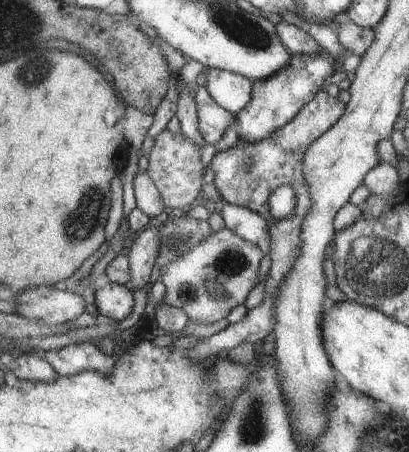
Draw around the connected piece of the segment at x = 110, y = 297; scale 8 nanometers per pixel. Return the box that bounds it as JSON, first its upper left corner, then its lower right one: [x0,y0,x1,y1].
[94,283,134,321]

